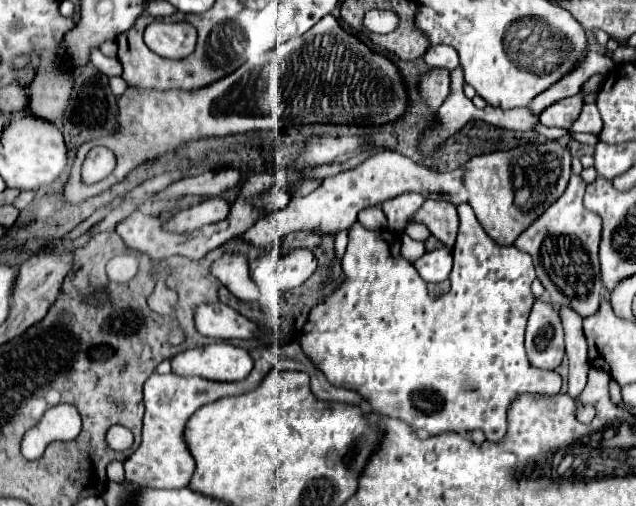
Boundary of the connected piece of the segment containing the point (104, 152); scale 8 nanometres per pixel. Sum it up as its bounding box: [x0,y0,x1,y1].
[81,147,115,185]

